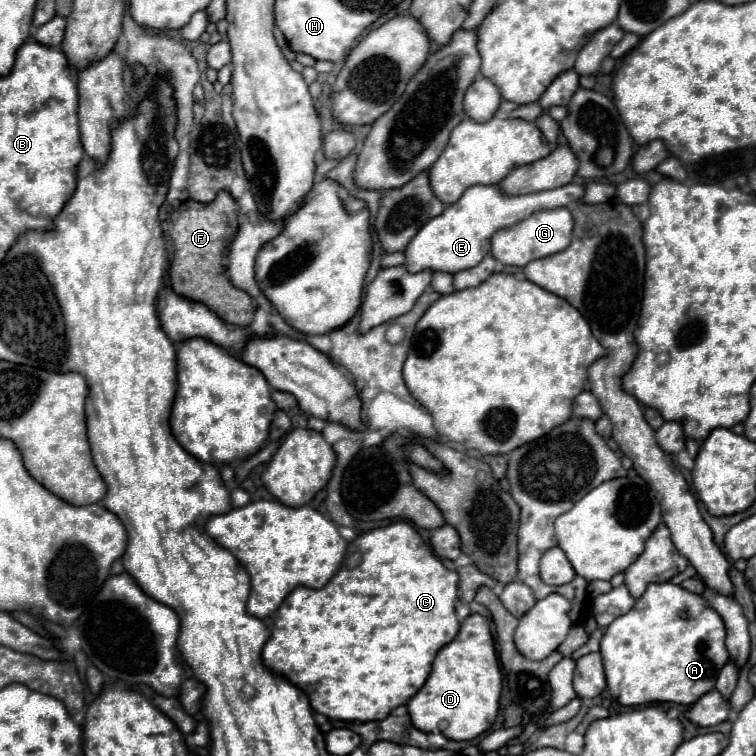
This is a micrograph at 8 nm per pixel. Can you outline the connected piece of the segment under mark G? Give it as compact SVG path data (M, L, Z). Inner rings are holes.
M554 208L554 210L540 210L532 216L520 220L512 228L500 230L492 236L492 256L506 264L506 266L526 266L532 260L546 258L550 254L562 252L572 238L572 216L568 208Z

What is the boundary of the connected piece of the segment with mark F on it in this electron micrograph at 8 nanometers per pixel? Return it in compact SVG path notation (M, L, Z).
M218 192L218 196L208 204L196 200L184 202L178 210L178 218L174 220L168 232L170 242L174 246L174 256L170 264L170 286L176 294L206 304L226 324L248 328L254 320L252 298L244 290L232 286L232 282L224 276L222 268L224 252L234 232L236 202L228 192Z

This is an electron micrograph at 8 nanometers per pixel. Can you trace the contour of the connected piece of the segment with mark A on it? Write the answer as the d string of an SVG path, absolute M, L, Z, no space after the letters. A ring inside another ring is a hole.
M670 582L650 584L634 608L616 618L600 640L608 690L622 706L652 702L690 706L714 688L720 668L728 662L724 638L724 622L704 596Z

